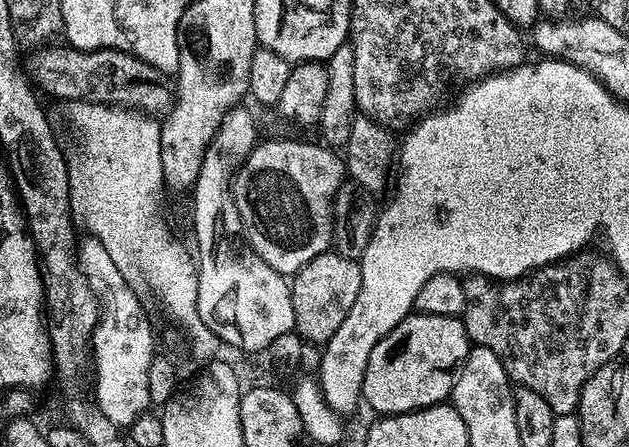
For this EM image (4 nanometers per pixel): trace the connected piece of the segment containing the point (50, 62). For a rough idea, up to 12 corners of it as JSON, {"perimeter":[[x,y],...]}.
{"perimeter":[[42,47],[28,76],[62,103],[170,107],[171,82],[119,49]]}

